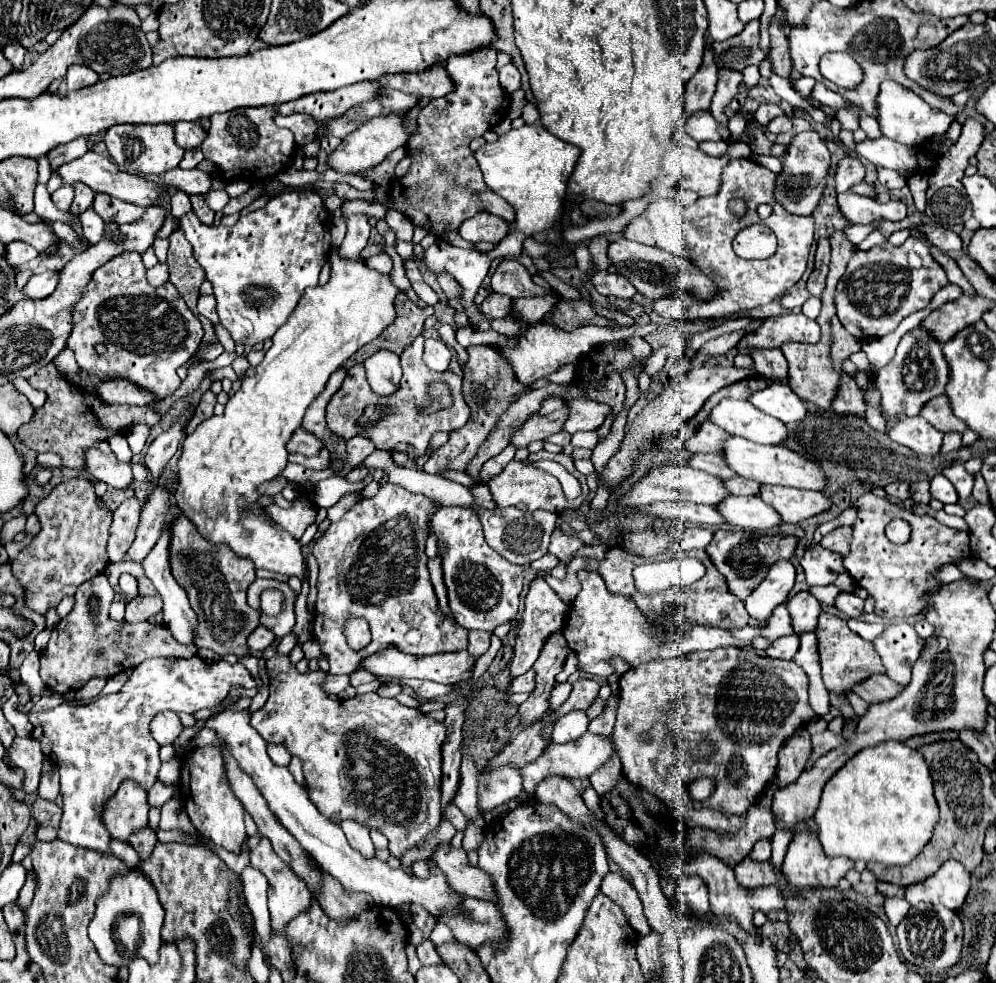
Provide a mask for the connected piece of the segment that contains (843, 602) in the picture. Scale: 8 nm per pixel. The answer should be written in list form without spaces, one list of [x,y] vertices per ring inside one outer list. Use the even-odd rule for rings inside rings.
[[[839,593],[835,597],[835,607],[845,617],[859,617],[859,615],[863,615],[863,599],[859,599],[855,593]]]

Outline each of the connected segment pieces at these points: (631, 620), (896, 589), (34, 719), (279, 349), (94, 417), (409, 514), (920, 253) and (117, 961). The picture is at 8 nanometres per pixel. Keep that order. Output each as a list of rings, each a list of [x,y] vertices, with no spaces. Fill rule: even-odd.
[[[579,571],[579,581],[583,585],[579,597],[571,603],[571,611],[563,629],[563,637],[567,639],[569,649],[577,655],[577,671],[597,675],[597,677],[609,677],[613,673],[613,667],[609,665],[609,657],[625,657],[631,667],[637,667],[641,663],[647,663],[651,659],[669,659],[679,657],[691,651],[714,650],[717,647],[741,647],[748,650],[751,641],[739,640],[733,637],[725,629],[711,629],[711,627],[691,627],[689,637],[675,641],[667,635],[655,635],[653,623],[645,619],[639,609],[633,607],[633,601],[621,595],[611,595],[605,587],[605,581],[599,573],[591,571]]]
[[[873,493],[861,495],[853,507],[857,509],[857,519],[851,525],[853,539],[849,553],[843,557],[843,567],[875,599],[875,615],[883,619],[907,619],[919,615],[927,605],[925,597],[945,585],[937,577],[937,571],[945,563],[955,565],[971,557],[969,533],[951,529],[931,515],[915,515]],[[897,518],[909,521],[913,527],[911,539],[905,545],[891,545],[885,537],[885,527]]]
[[[175,657],[152,658],[137,665],[137,669],[131,673],[129,681],[123,685],[119,693],[113,695],[99,695],[95,701],[71,705],[61,703],[53,709],[41,711],[41,713],[27,713],[27,719],[33,725],[33,739],[41,743],[41,749],[49,761],[55,761],[59,775],[61,775],[61,797],[63,797],[63,817],[59,827],[59,839],[67,841],[71,845],[87,847],[101,853],[110,853],[111,835],[107,831],[101,819],[101,811],[105,803],[116,793],[125,779],[133,779],[141,783],[145,789],[151,789],[151,785],[157,779],[159,771],[159,745],[153,741],[149,733],[149,721],[153,719],[153,713],[157,711],[175,711],[175,713],[195,713],[197,709],[213,709],[217,707],[229,693],[231,685],[243,685],[243,687],[255,687],[255,679],[241,663],[209,663],[201,657],[189,657],[189,659],[175,659]]]
[[[339,249],[331,251],[329,261],[331,261],[331,277],[329,277],[329,281],[327,281],[325,285],[317,285],[317,287],[311,287],[311,289],[305,291],[305,295],[301,297],[297,309],[291,313],[289,321],[287,321],[285,325],[281,325],[281,327],[277,329],[277,333],[273,335],[273,345],[271,345],[271,349],[265,353],[265,359],[263,359],[263,361],[259,363],[259,367],[255,369],[255,375],[253,375],[253,377],[245,377],[243,383],[241,383],[241,387],[239,387],[239,391],[227,401],[223,417],[217,417],[217,415],[215,415],[215,417],[211,417],[209,421],[203,421],[191,435],[185,437],[185,441],[183,441],[183,451],[181,451],[179,465],[177,465],[177,467],[179,467],[179,471],[177,471],[179,483],[177,483],[177,489],[175,489],[177,507],[181,509],[183,515],[187,515],[187,517],[197,525],[197,529],[199,529],[201,535],[209,537],[209,541],[213,541],[213,543],[225,543],[225,545],[229,545],[239,557],[249,557],[249,559],[255,563],[257,569],[267,569],[267,571],[273,571],[273,573],[279,573],[279,575],[285,575],[285,577],[299,577],[301,581],[303,581],[307,575],[305,575],[305,559],[303,559],[299,541],[297,541],[295,537],[291,537],[285,529],[281,529],[275,521],[271,521],[271,519],[265,515],[263,507],[256,505],[259,495],[257,495],[255,491],[257,491],[257,487],[259,487],[261,483],[275,479],[275,477],[281,473],[281,469],[287,465],[287,449],[285,449],[285,445],[287,445],[289,437],[293,435],[293,431],[295,431],[297,427],[301,427],[301,417],[305,415],[305,409],[307,409],[307,407],[311,405],[311,401],[325,389],[325,381],[329,379],[329,375],[331,375],[335,369],[339,369],[341,363],[345,363],[357,349],[361,349],[363,345],[367,345],[369,341],[373,341],[375,337],[379,337],[379,335],[385,331],[385,327],[395,321],[393,301],[395,301],[395,297],[397,297],[397,293],[399,293],[399,289],[393,285],[393,281],[391,281],[389,275],[383,275],[383,273],[379,273],[379,271],[375,271],[375,269],[369,269],[363,261],[345,261],[345,259],[339,255]]]
[[[53,363],[41,367],[28,379],[31,387],[45,391],[49,397],[43,407],[35,409],[33,419],[19,429],[19,439],[37,453],[57,453],[63,459],[63,465],[69,469],[85,469],[85,451],[97,443],[107,441],[113,435],[127,435],[131,427],[143,423],[153,427],[159,423],[161,413],[153,407],[129,407],[129,405],[109,405],[97,393],[85,391],[67,379],[57,377]]]
[[[387,483],[379,489],[375,497],[363,499],[361,503],[353,505],[345,513],[345,517],[341,517],[337,523],[331,523],[329,529],[323,533],[323,537],[315,543],[313,555],[319,563],[319,573],[312,631],[322,653],[329,659],[331,675],[351,675],[361,667],[361,661],[387,647],[395,647],[403,653],[413,653],[413,655],[419,653],[431,655],[431,653],[467,649],[469,631],[457,625],[455,621],[451,621],[451,617],[439,609],[439,601],[429,581],[425,541],[429,537],[429,519],[433,517],[435,511],[437,511],[437,503],[433,499],[411,493],[401,485]],[[349,615],[367,617],[369,621],[371,643],[361,651],[349,649],[341,633],[341,625]]]
[[[911,235],[903,247],[893,247],[889,243],[873,245],[851,257],[845,277],[837,283],[837,317],[857,341],[883,337],[897,329],[909,313],[925,309],[929,299],[947,283],[943,267],[931,257],[927,245],[919,237]]]
[[[129,869],[129,873],[125,875],[115,875],[109,881],[109,891],[105,895],[101,895],[97,899],[97,909],[95,909],[95,917],[89,925],[89,939],[93,941],[99,957],[115,967],[121,967],[123,963],[127,963],[119,953],[117,953],[117,945],[113,941],[113,923],[117,919],[117,915],[121,913],[131,913],[131,915],[139,915],[141,919],[141,943],[137,949],[137,957],[143,957],[149,965],[155,965],[159,961],[159,947],[161,947],[161,927],[163,927],[163,907],[157,899],[157,891],[153,889],[153,885],[137,871],[137,869]]]

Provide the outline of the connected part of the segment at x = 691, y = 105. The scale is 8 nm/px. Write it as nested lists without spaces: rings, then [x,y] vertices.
[[[707,39],[703,65],[695,73],[695,77],[689,81],[689,87],[685,93],[685,119],[683,119],[683,123],[691,117],[691,113],[711,107],[711,99],[713,99],[715,85],[717,85],[717,65],[715,65],[711,43],[713,41]]]

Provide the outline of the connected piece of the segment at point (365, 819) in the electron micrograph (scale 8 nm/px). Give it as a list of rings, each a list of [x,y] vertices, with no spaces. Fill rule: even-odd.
[[[275,655],[271,659],[267,659],[267,679],[269,679],[269,699],[267,703],[257,709],[251,715],[251,725],[259,731],[259,735],[265,739],[265,743],[283,743],[291,755],[301,757],[303,761],[303,771],[305,771],[305,781],[307,781],[307,791],[311,801],[317,805],[317,809],[331,821],[339,823],[341,819],[355,819],[361,821],[361,825],[367,825],[373,821],[373,829],[379,827],[379,831],[387,837],[387,839],[397,839],[397,843],[389,843],[389,851],[395,857],[401,857],[407,849],[417,847],[425,841],[427,833],[437,829],[439,821],[441,821],[441,745],[445,741],[445,725],[441,721],[433,721],[431,717],[427,717],[425,713],[411,709],[411,707],[403,707],[399,705],[395,699],[385,699],[379,697],[377,693],[365,693],[365,695],[355,695],[353,699],[339,699],[333,701],[329,699],[329,695],[325,695],[325,691],[321,689],[321,681],[325,679],[323,671],[315,671],[315,673],[299,673],[295,669],[295,665],[289,661],[287,655]],[[341,775],[343,775],[343,787],[349,787],[349,795],[347,795],[347,803],[343,801],[343,787],[341,787]]]

